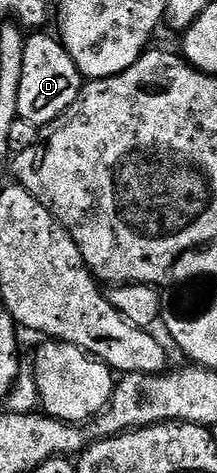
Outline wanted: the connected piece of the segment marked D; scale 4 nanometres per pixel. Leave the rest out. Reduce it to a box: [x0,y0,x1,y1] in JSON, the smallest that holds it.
[17,32,85,128]

